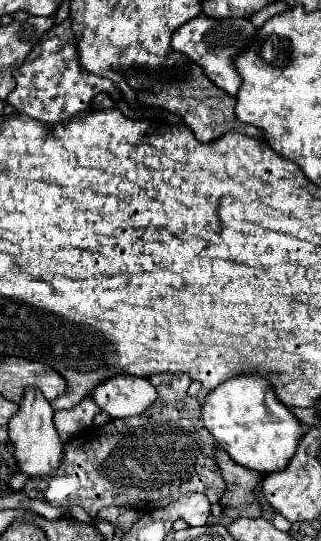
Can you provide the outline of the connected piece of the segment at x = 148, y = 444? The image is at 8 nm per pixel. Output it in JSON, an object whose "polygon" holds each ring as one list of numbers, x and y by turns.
{"polygon":[[158,373,148,379,158,391,158,399,150,409,136,417,112,419,102,427,84,429,84,433,78,433,76,439,64,444,60,469,52,473,52,477,30,477,24,485,24,493,32,499,46,499,56,507,80,505,90,517,108,505,142,509,146,513,176,501,188,491,208,495,210,503,220,501,224,493,224,479,214,461,214,439,200,421,200,403,186,393,190,377,186,373]]}

